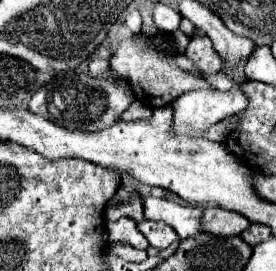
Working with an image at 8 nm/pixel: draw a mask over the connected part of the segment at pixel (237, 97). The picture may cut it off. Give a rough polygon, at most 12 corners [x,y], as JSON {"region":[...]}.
{"region":[[240,82],[230,92],[202,88],[174,102],[174,132],[198,138],[242,112]]}

